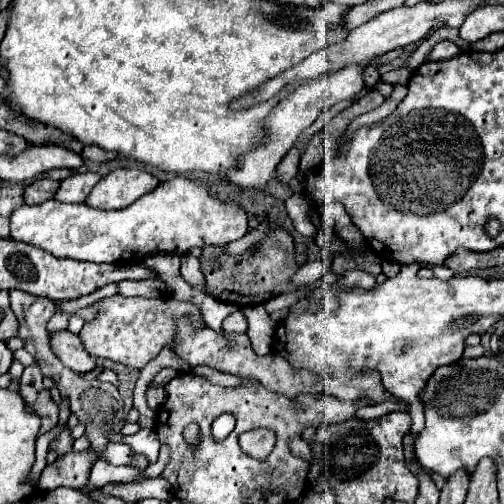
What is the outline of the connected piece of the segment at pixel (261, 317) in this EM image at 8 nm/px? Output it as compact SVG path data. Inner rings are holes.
M262 304L246 306L244 312L248 316L248 338L252 342L252 348L262 350L262 354L270 354L276 322L266 314Z

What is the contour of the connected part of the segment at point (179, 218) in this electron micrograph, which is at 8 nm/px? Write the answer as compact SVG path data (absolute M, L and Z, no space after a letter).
M186 178L162 182L154 192L138 198L124 210L96 210L88 204L62 204L48 200L40 206L22 204L10 216L10 238L32 244L56 258L84 262L126 262L144 260L156 252L184 256L190 248L224 246L248 232L242 208L224 206L208 190Z

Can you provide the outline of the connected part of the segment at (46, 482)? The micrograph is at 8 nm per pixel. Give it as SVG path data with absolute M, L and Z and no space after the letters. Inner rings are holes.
M68 452L56 458L42 470L38 488L84 488L88 486L90 470L94 466L94 456L90 452Z

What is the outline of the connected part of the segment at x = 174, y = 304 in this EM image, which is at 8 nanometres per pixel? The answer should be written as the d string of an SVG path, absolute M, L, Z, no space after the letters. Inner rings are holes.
M114 294L110 298L102 298L90 304L90 308L96 310L96 316L94 320L86 322L78 334L84 350L92 356L108 358L134 370L142 370L150 360L154 360L160 354L164 346L168 346L172 352L176 350L178 318L188 318L194 328L204 326L200 308L196 308L192 302L176 300L170 294L162 294L158 298L144 298L144 296L126 298Z

